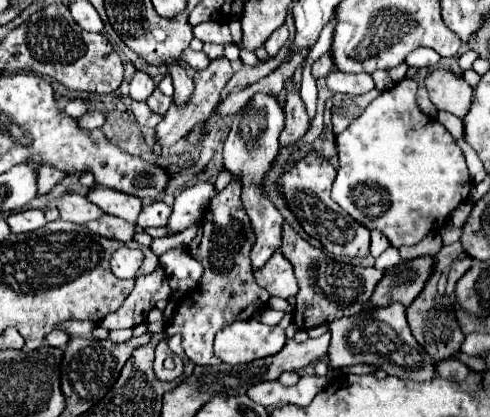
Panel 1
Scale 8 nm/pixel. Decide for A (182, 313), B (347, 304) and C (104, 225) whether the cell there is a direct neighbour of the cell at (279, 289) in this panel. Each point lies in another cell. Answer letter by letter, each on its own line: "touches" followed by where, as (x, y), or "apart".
A: touches (260, 285)
B: touches (292, 270)
C: apart

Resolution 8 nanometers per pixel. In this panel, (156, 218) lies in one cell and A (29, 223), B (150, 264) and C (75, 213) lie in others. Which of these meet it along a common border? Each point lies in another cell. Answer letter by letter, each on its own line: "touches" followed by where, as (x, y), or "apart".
A: apart
B: apart
C: apart

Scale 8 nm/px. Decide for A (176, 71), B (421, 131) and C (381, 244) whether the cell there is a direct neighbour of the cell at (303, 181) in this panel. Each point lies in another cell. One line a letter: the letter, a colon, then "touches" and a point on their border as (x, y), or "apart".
A: apart
B: touches (341, 207)
C: touches (370, 242)

